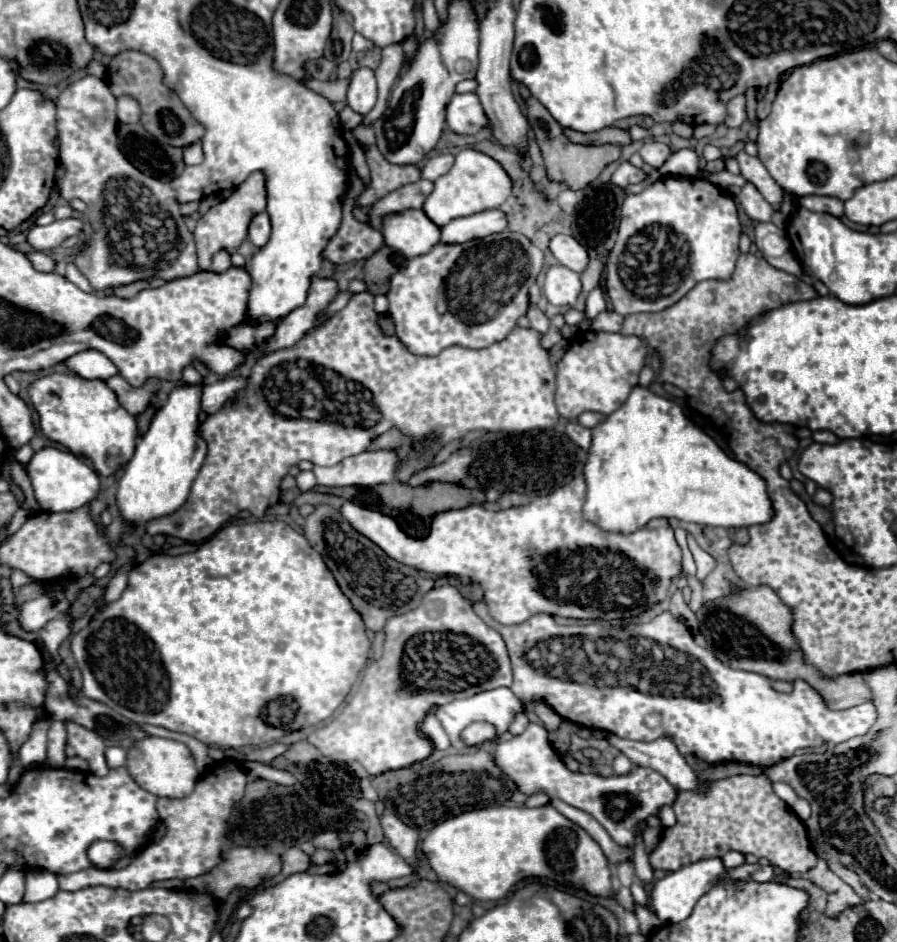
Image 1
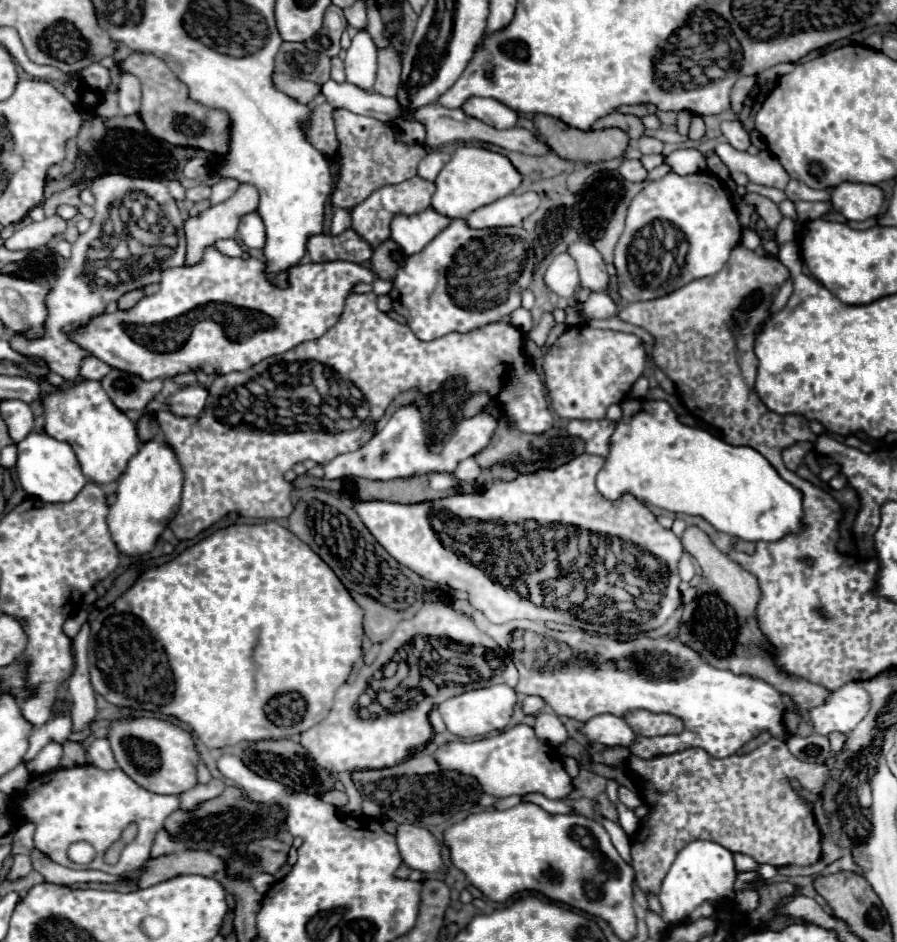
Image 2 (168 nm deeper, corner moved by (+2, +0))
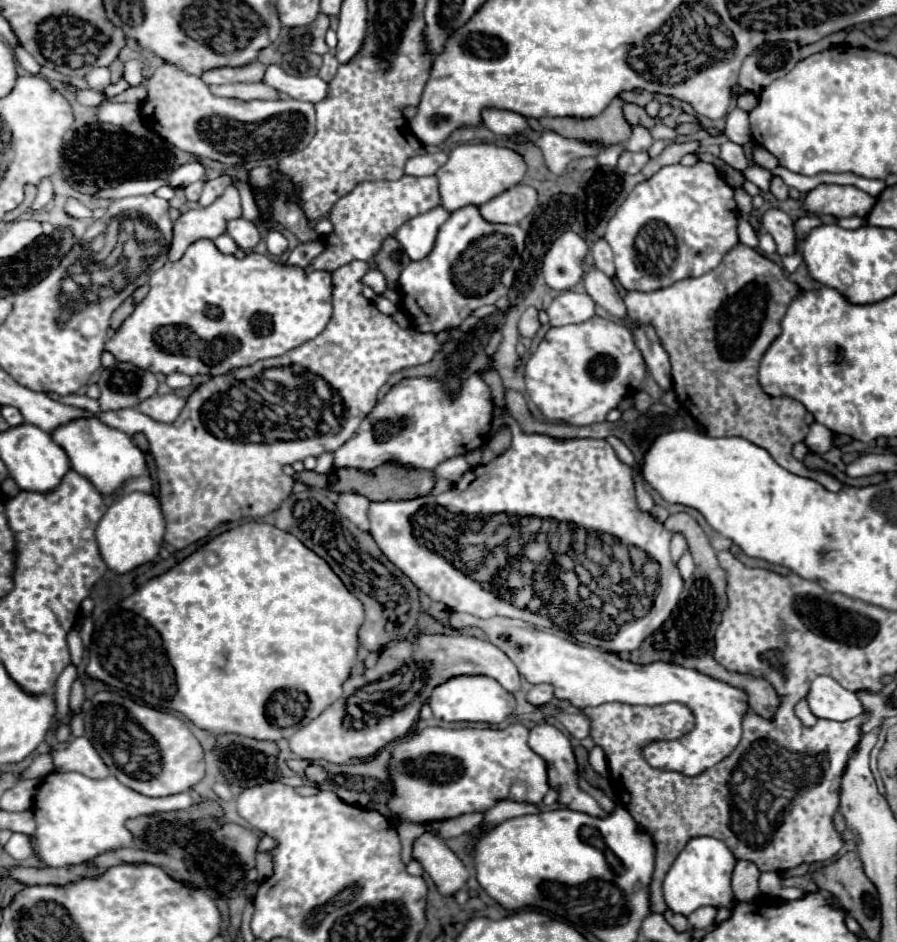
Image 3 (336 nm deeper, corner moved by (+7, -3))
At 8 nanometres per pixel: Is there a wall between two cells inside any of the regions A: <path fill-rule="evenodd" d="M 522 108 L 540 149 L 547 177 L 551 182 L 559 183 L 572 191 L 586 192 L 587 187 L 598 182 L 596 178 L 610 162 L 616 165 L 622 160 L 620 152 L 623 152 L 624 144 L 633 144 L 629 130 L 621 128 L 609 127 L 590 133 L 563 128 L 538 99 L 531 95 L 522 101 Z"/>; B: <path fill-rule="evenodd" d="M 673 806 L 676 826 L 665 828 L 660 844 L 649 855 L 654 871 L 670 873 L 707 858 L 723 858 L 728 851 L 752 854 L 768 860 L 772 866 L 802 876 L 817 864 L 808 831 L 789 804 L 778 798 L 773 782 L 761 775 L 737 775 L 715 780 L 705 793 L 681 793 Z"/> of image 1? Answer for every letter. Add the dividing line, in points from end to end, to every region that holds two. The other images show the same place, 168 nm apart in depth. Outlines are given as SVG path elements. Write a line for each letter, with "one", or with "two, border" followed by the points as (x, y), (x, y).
A: two, border (563, 128), (562, 133), (573, 143), (611, 143), (623, 148)
B: one

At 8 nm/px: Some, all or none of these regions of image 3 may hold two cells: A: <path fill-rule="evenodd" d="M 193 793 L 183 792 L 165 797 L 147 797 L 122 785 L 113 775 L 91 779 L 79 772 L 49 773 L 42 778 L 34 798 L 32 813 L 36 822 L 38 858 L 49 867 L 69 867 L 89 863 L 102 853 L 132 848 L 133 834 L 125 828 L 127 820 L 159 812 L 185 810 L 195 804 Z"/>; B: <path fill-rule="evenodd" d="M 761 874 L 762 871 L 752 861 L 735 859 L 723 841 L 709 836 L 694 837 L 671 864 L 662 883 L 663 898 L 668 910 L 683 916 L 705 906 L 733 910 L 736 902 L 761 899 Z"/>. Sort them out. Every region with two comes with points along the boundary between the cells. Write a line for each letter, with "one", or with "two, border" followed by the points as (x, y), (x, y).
A: one
B: two, border (737, 859), (731, 873), (731, 889), (733, 898), (736, 901)

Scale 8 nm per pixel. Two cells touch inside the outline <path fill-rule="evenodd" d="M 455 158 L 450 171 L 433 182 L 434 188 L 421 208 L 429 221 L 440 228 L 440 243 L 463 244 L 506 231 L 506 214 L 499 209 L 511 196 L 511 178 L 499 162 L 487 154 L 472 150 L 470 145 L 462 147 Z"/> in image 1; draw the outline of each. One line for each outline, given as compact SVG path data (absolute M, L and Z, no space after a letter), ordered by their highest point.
M470 145L464 146L456 155L452 168L434 181L434 188L427 196L421 210L426 213L433 225L442 228L451 220L483 213L485 210L500 209L500 206L511 196L512 181L499 162L472 150Z
M499 209L485 210L483 213L456 218L446 226L442 226L440 243L445 245L463 244L463 242L504 232L506 229L506 214Z

